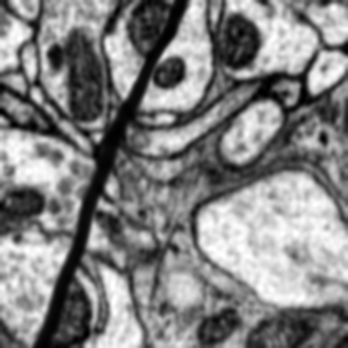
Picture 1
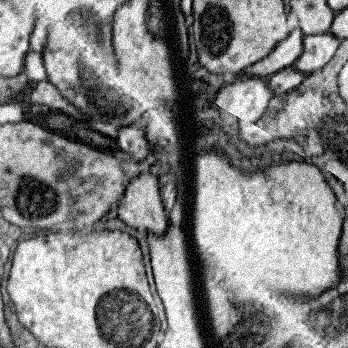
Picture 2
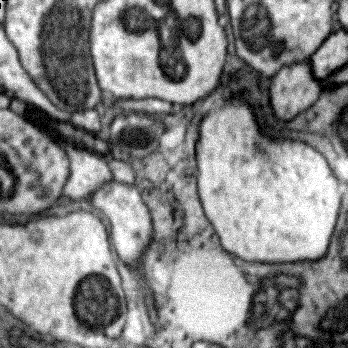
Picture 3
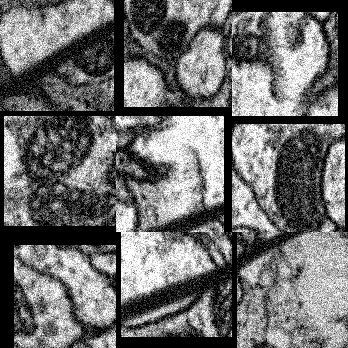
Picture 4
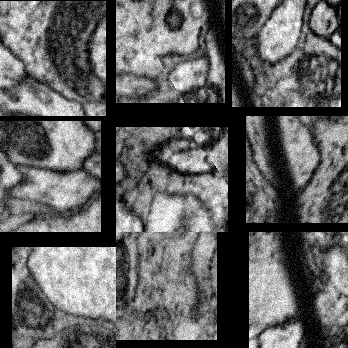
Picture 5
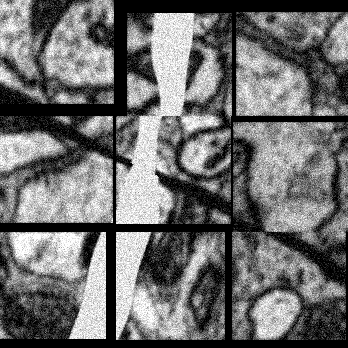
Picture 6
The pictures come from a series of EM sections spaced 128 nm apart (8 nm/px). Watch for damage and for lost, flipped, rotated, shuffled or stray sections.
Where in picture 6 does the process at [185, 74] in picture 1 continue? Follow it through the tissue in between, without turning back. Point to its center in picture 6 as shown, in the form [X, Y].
[94, 44]

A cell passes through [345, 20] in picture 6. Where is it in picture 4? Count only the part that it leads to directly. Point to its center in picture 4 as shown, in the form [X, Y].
[199, 72]

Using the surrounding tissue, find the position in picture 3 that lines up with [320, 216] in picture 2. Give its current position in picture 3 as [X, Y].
[328, 214]

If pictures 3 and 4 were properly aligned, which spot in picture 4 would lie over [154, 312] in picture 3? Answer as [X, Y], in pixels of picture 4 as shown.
[269, 304]

